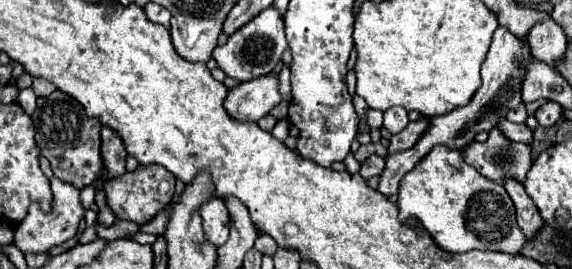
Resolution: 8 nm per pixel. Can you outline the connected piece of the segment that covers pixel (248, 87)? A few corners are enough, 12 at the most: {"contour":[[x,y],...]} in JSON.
{"contour":[[267,74],[227,92],[227,114],[257,122],[279,102],[277,76]]}

